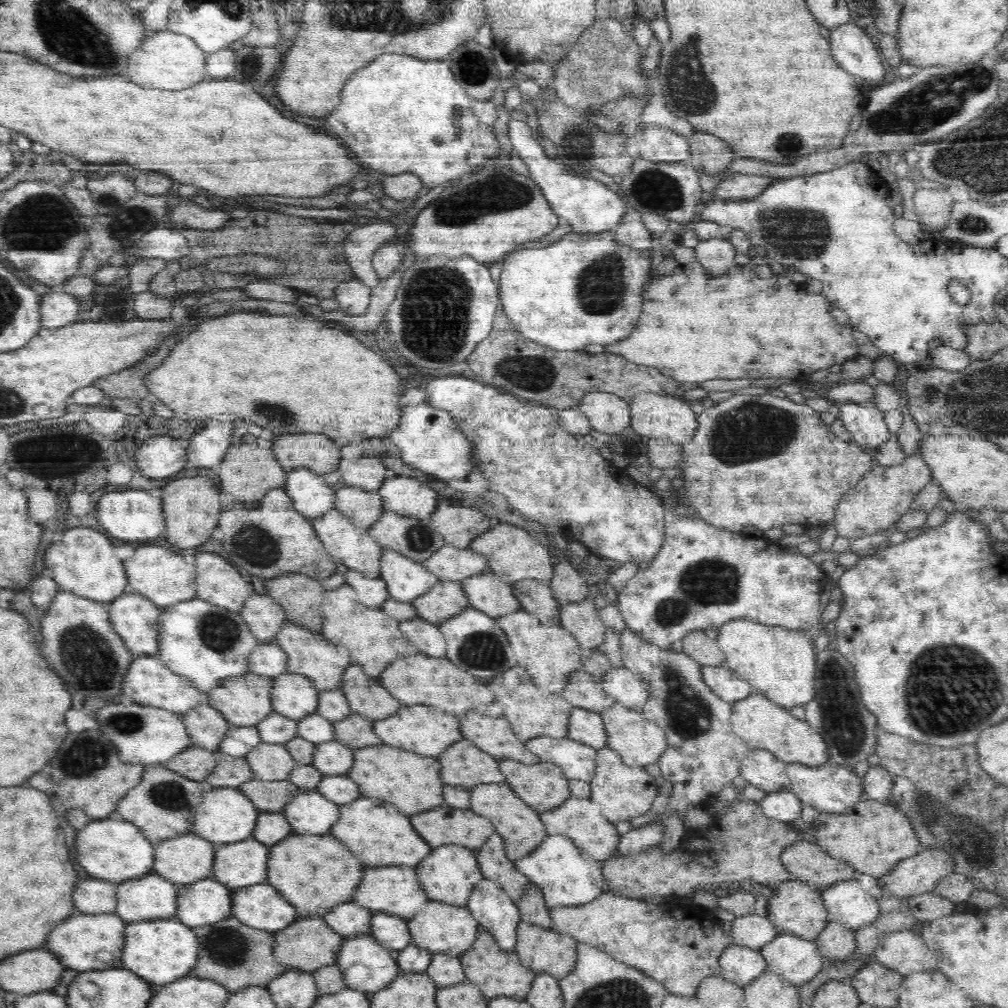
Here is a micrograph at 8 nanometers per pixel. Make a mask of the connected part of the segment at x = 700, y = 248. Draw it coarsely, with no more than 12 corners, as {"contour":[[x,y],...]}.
{"contour":[[726,239],[699,241],[697,261],[709,275],[735,266],[734,245]]}

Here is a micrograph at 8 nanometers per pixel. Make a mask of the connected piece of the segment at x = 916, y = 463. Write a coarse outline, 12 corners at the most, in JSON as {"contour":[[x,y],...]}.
{"contour":[[914,456],[876,464],[838,502],[837,536],[885,531],[932,478]]}

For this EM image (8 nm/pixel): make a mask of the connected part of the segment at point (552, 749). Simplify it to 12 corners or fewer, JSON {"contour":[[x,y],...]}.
{"contour":[[540,735],[526,748],[563,768],[565,777],[590,782],[597,749]]}

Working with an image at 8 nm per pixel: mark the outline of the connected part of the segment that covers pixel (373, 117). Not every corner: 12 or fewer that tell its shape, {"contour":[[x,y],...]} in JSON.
{"contour":[[382,54],[330,130],[424,191],[500,143],[446,62]]}

